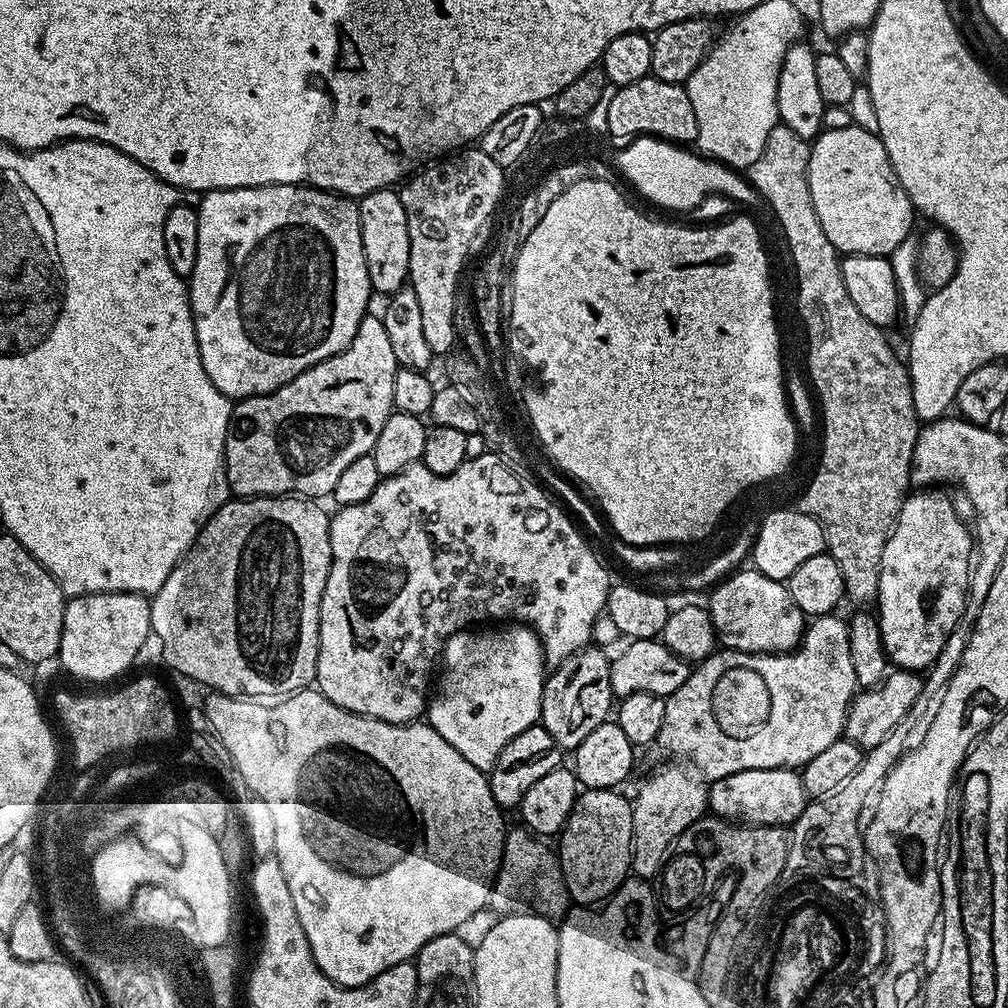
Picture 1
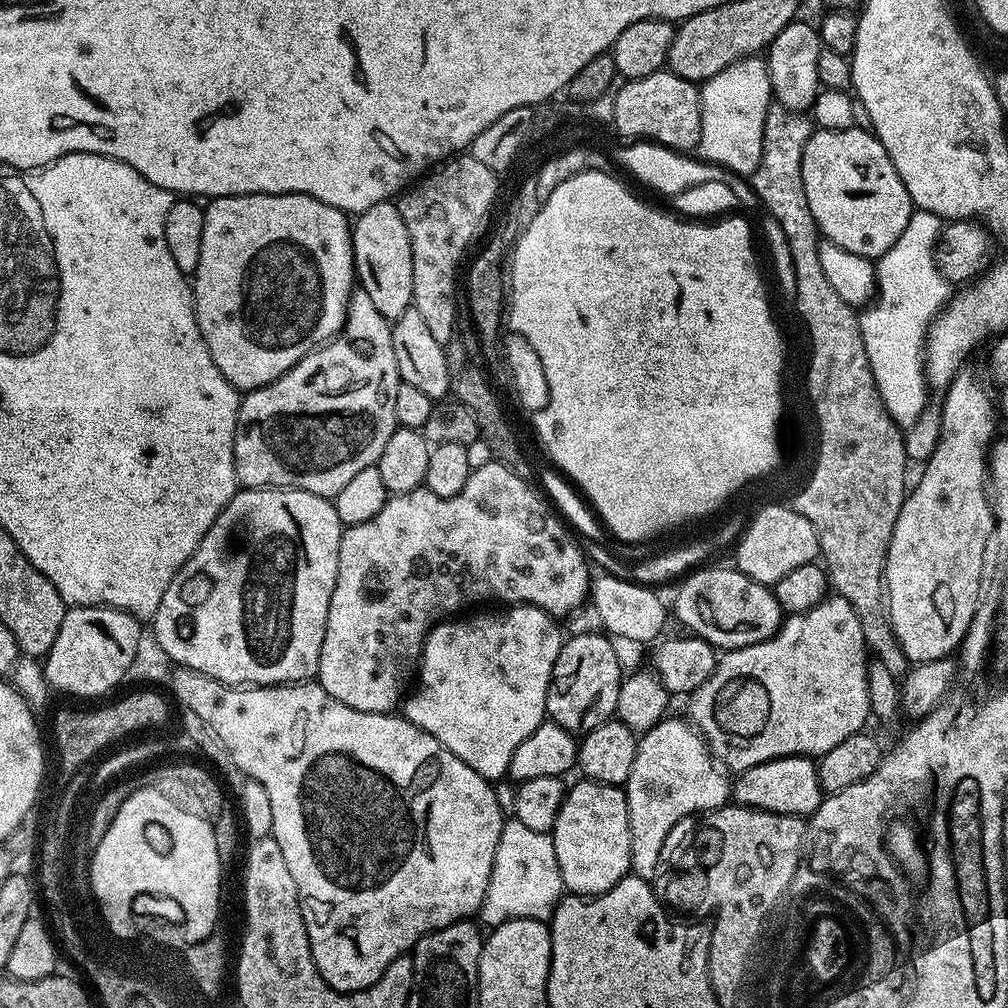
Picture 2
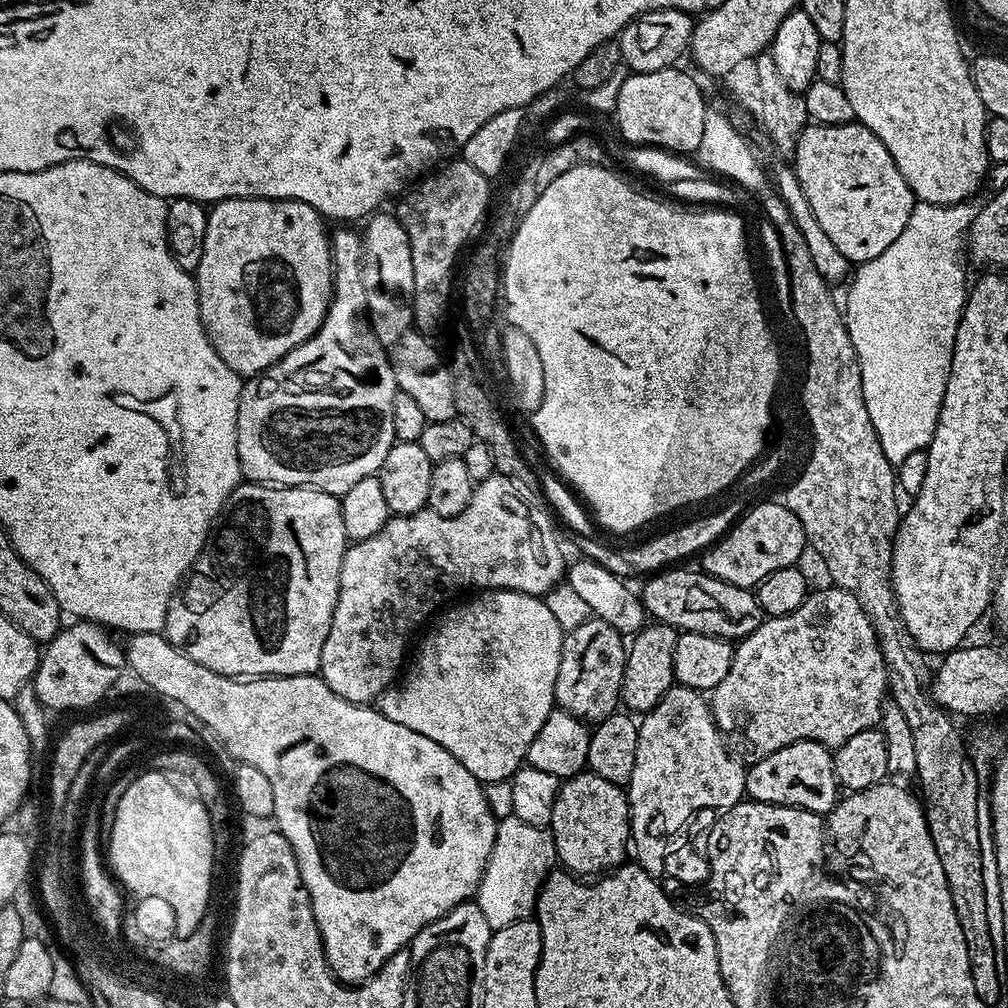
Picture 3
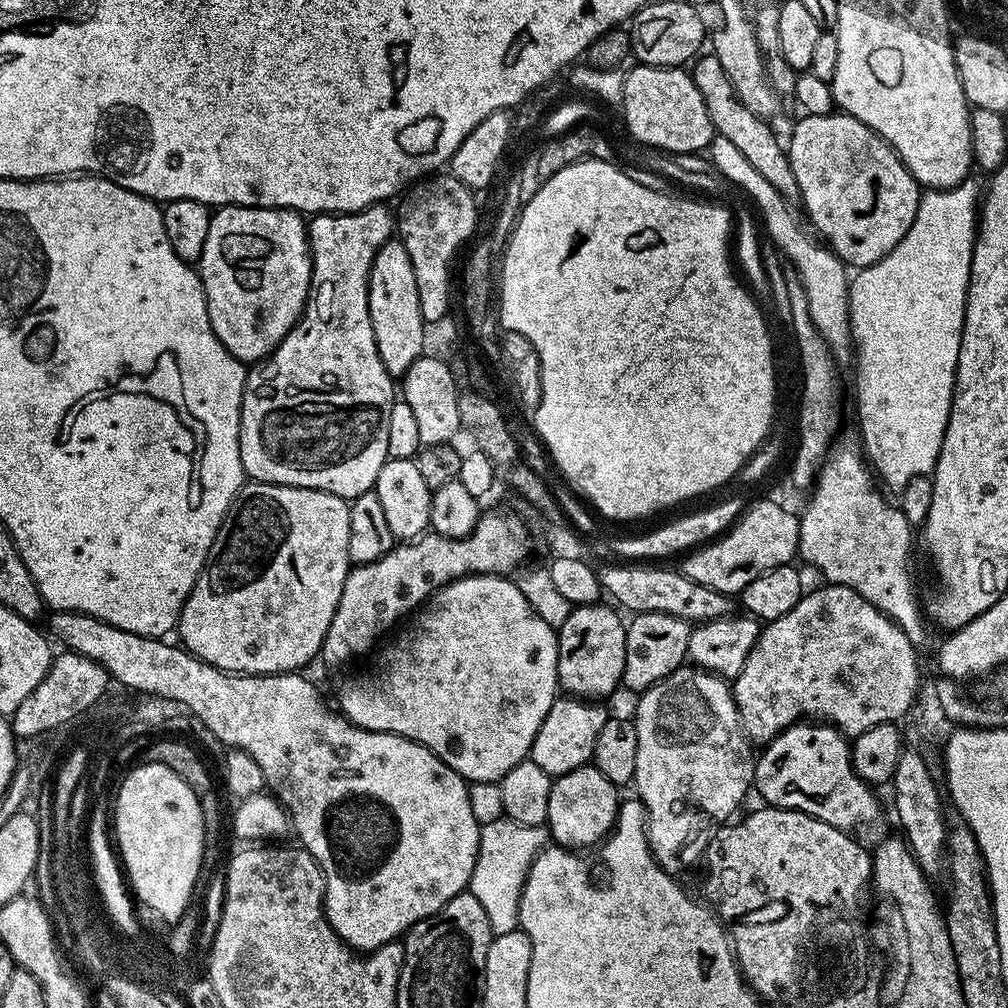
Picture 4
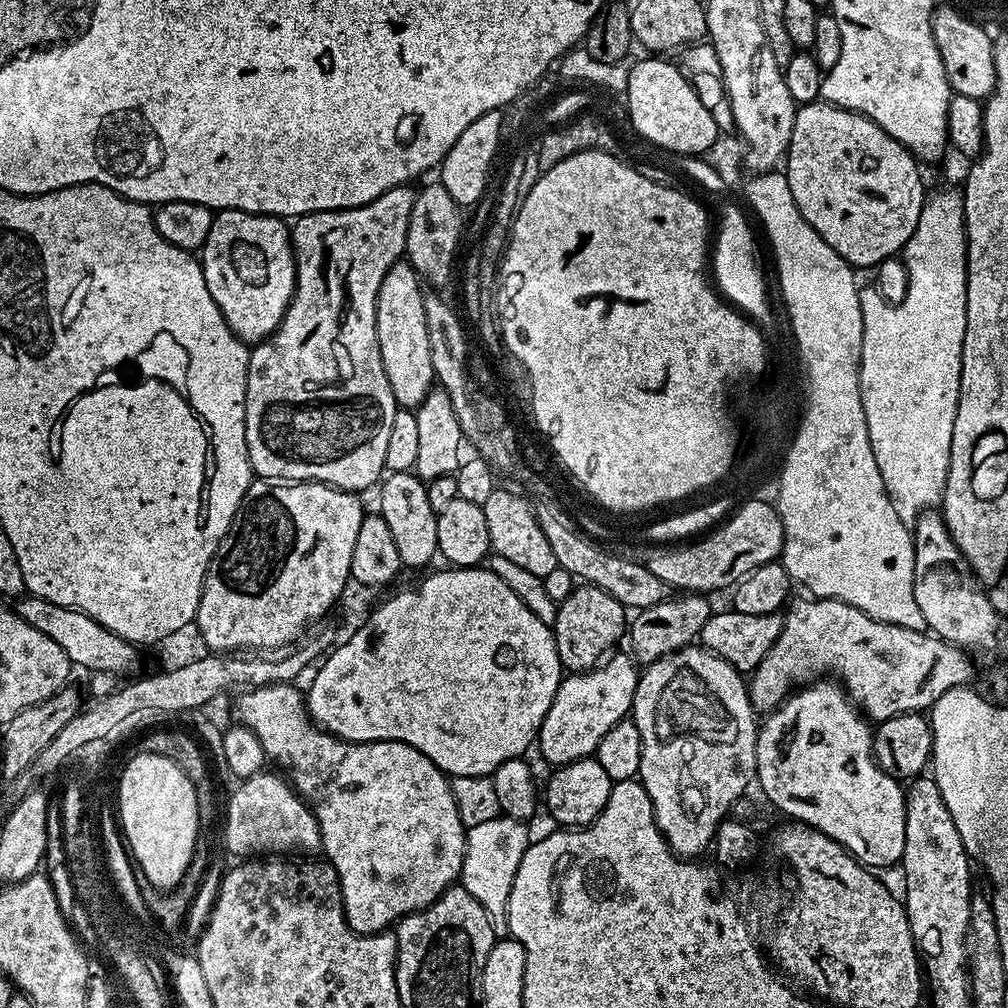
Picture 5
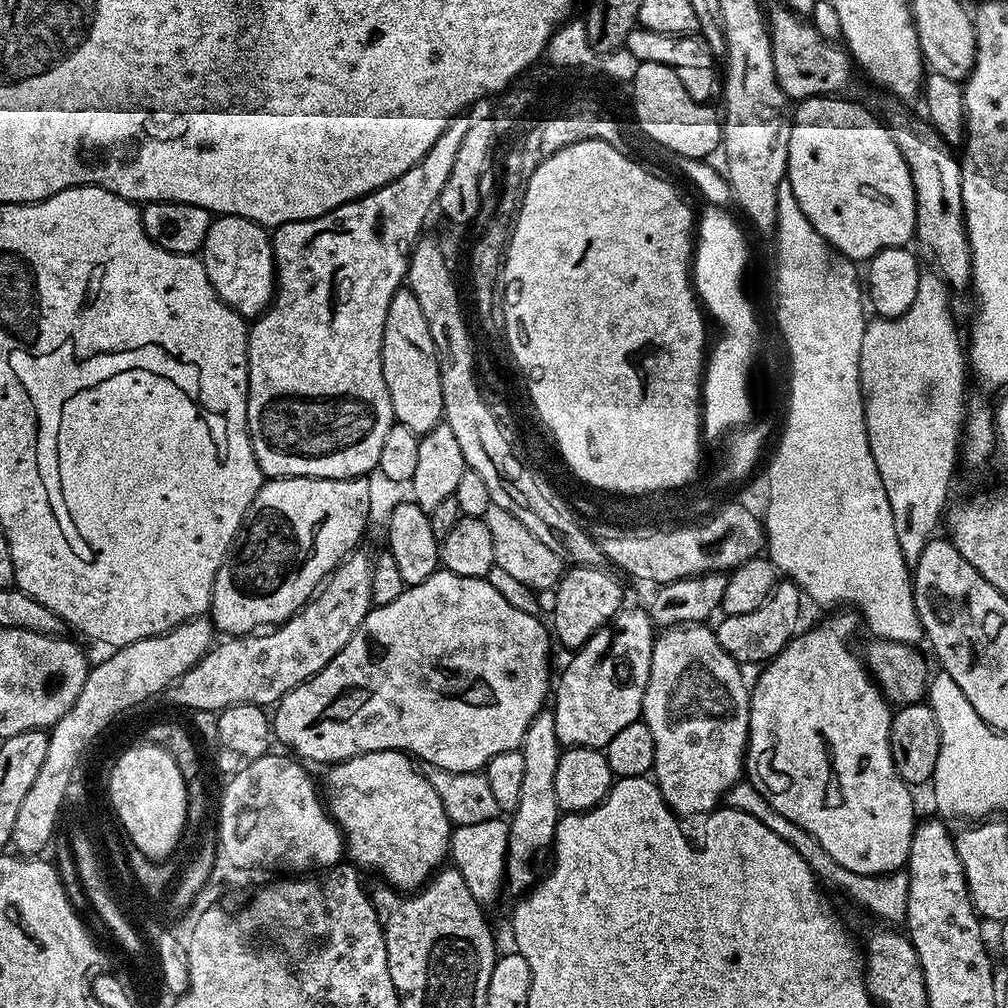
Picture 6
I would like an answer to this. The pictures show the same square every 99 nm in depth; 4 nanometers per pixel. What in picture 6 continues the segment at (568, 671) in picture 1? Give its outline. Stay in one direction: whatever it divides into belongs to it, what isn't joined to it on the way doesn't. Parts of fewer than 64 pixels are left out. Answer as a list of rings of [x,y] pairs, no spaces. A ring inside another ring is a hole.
[[[577,564],[569,567],[561,576],[559,584],[555,587],[556,597],[554,610],[550,613],[550,628],[555,639],[556,636],[560,639],[562,647],[572,648],[571,650],[583,648],[584,643],[598,629],[613,620],[621,608],[625,607],[624,588],[620,585],[621,577],[611,576],[611,574],[616,575],[604,566],[591,568]]]

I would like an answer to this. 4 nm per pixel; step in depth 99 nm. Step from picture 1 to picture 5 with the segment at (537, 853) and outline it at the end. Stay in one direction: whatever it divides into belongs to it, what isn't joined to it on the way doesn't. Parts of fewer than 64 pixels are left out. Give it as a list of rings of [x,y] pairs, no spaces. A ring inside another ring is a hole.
[[[501,814],[490,819],[490,822],[479,823],[473,828],[468,828],[464,837],[464,861],[459,883],[470,894],[474,894],[474,898],[478,898],[478,906],[486,910],[490,930],[494,930],[497,938],[509,935],[510,890],[518,874],[518,862],[522,862],[522,854],[526,854],[530,843],[528,827],[529,825],[523,820],[515,820]]]

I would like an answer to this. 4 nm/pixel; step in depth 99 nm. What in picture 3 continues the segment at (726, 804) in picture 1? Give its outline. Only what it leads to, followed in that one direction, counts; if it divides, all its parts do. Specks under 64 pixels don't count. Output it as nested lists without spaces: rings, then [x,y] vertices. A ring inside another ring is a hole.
[[[816,740],[782,746],[782,750],[774,750],[774,754],[756,760],[753,765],[753,768],[747,769],[744,778],[744,790],[749,801],[805,808],[817,814],[831,812],[836,804],[838,785],[832,765],[832,752]]]

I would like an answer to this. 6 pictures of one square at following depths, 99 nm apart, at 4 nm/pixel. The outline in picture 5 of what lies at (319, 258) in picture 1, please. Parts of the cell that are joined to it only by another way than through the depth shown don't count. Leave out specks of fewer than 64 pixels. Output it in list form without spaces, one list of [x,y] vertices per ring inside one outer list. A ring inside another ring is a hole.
[[[233,208],[217,211],[210,234],[206,234],[202,267],[210,298],[214,298],[218,310],[222,310],[222,318],[226,318],[226,326],[239,340],[255,346],[276,331],[296,289],[292,233],[281,217],[259,216]]]

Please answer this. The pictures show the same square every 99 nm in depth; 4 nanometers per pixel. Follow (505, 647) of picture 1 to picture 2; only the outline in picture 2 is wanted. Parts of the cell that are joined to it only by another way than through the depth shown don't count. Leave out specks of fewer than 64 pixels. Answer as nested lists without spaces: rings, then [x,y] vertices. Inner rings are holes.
[[[513,604],[503,610],[480,610],[475,614],[465,615],[463,618],[449,618],[437,624],[435,628],[428,631],[428,636],[424,640],[424,648],[420,651],[418,679],[415,681],[415,684],[417,683],[416,689],[414,689],[414,684],[402,704],[404,719],[421,728],[426,734],[430,734],[442,746],[446,746],[446,750],[450,750],[450,754],[462,758],[462,762],[466,762],[466,766],[470,766],[475,772],[482,774],[482,778],[486,778],[490,782],[503,781],[508,776],[510,758],[514,758],[514,750],[518,750],[518,746],[522,746],[522,742],[526,742],[526,738],[530,738],[530,734],[534,734],[534,730],[538,730],[538,726],[545,723],[548,711],[546,706],[548,687],[552,681],[552,671],[556,665],[562,643],[560,628],[556,624],[559,623],[550,613],[544,611],[543,608],[534,607],[533,604]]]

